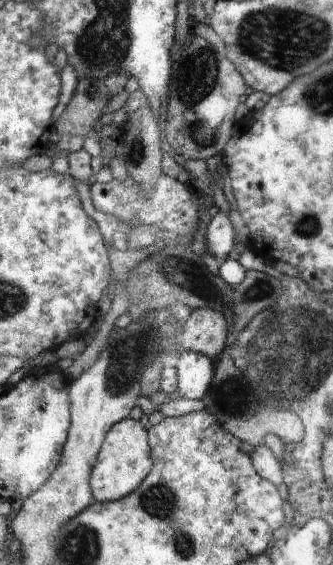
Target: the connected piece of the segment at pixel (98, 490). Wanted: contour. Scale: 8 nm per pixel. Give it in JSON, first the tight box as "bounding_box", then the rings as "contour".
{"bounding_box":[90,418,153,502],"contour":[[[127,418],[114,424],[106,433],[105,442],[90,473],[90,488],[94,500],[100,502],[120,500],[140,488],[142,481],[149,476],[150,468],[153,468],[153,460],[150,460],[148,450],[150,450],[148,436],[140,420]]]}

